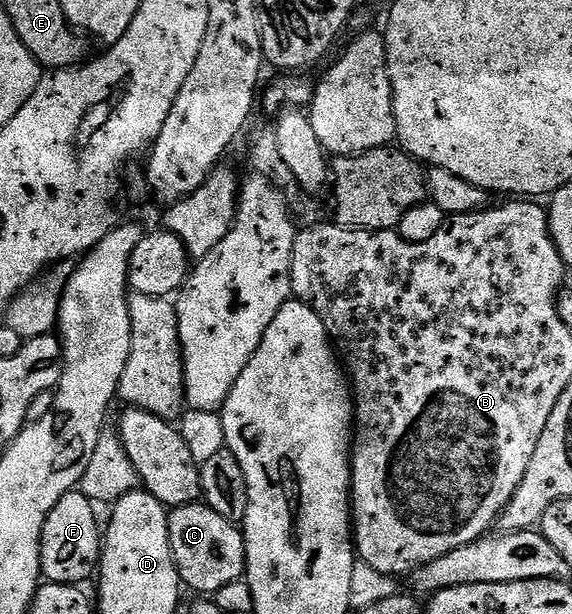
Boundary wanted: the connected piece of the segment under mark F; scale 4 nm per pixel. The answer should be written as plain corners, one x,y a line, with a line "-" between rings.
71,492
52,508
42,533
42,573
45,581
85,583
85,578
93,579
102,556
103,531
94,515
95,503
81,492

